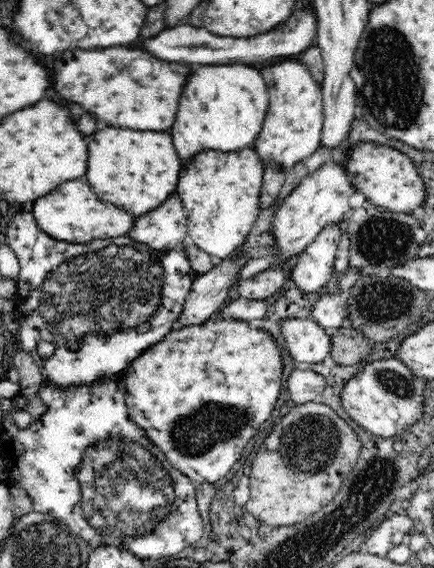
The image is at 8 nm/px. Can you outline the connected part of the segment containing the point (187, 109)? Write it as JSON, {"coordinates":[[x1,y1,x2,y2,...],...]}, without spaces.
{"coordinates":[[247,64,201,66,189,76,179,102,173,144,177,146,179,158,189,162,201,150,227,153,253,147,269,108,269,93,262,74]]}

